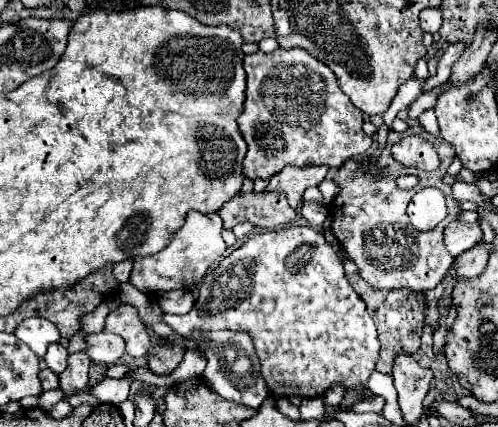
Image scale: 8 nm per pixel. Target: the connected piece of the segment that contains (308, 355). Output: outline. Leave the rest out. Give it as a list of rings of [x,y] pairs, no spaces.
[[[290,226],[290,228],[282,228],[282,230],[266,230],[266,232],[260,232],[260,234],[252,234],[240,248],[236,248],[234,252],[230,252],[214,270],[208,272],[208,276],[204,276],[204,280],[198,284],[198,298],[196,298],[196,304],[194,308],[184,314],[184,316],[176,316],[176,314],[164,314],[164,320],[176,330],[180,332],[184,338],[196,338],[194,332],[200,334],[200,340],[208,340],[208,332],[212,330],[234,330],[234,332],[246,332],[252,342],[254,342],[254,350],[260,358],[260,372],[262,372],[262,378],[266,380],[266,386],[268,390],[278,396],[278,398],[290,398],[290,396],[300,396],[300,398],[314,398],[314,396],[322,396],[326,390],[330,390],[332,386],[340,384],[342,388],[346,390],[358,390],[362,392],[364,400],[374,400],[376,394],[368,390],[366,382],[370,378],[370,374],[374,372],[374,364],[378,360],[378,348],[380,348],[380,342],[378,342],[378,334],[376,334],[376,326],[374,326],[374,320],[372,316],[366,312],[366,304],[364,300],[356,294],[356,290],[350,286],[348,278],[346,278],[346,272],[344,272],[344,266],[338,258],[338,254],[334,252],[334,248],[326,242],[326,238],[312,230],[310,226]]]

